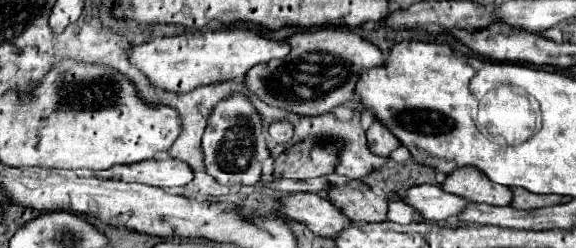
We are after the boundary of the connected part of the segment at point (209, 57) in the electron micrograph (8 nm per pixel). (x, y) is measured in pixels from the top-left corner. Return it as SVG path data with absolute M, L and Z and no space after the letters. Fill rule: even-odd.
M230 26L222 30L202 30L172 38L154 38L146 44L130 48L128 62L134 64L144 76L148 76L154 88L168 90L174 94L186 94L200 86L242 78L252 66L268 62L272 58L282 60L288 52L290 46L286 42L264 38L256 30Z

